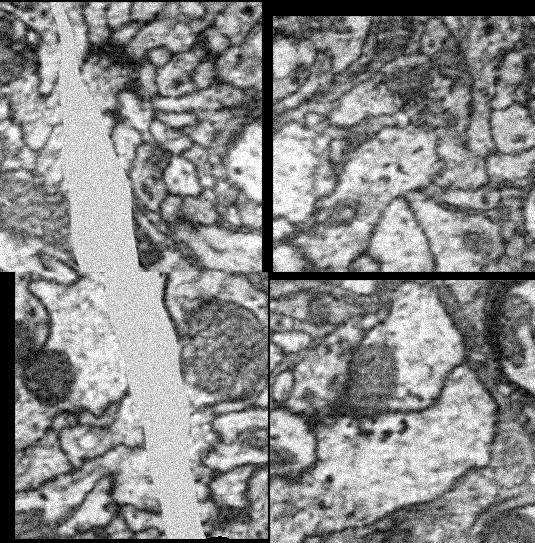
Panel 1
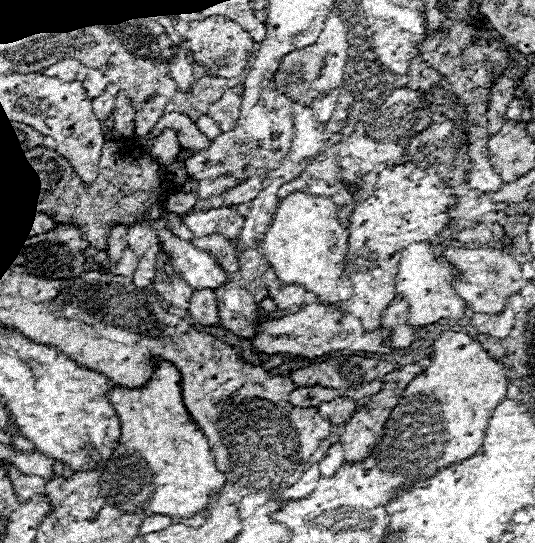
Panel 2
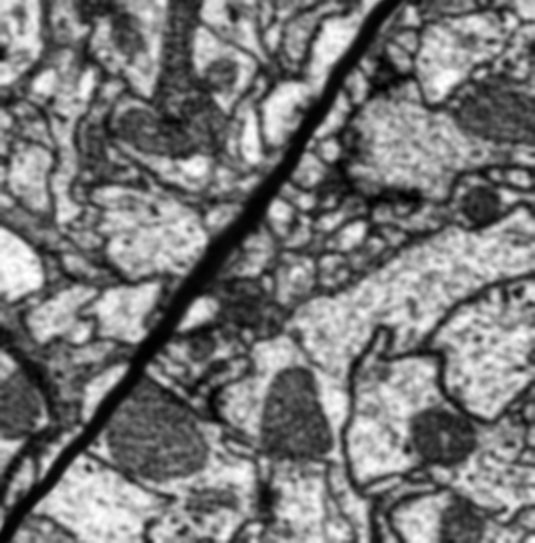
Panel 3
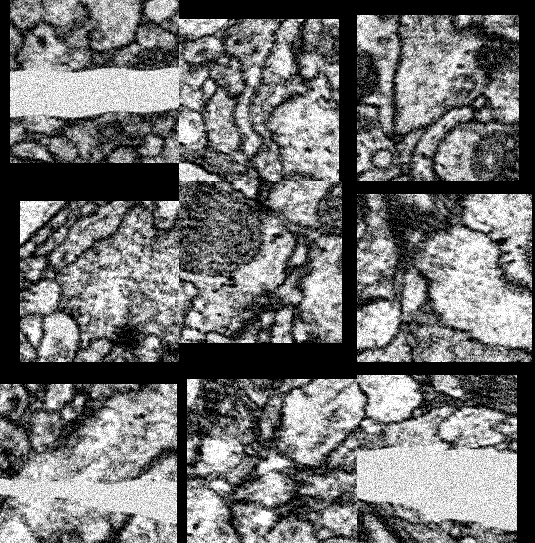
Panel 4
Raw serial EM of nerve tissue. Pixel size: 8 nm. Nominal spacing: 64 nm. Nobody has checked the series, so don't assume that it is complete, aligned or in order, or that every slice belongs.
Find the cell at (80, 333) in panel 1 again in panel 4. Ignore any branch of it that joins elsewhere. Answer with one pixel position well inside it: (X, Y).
(436, 71)

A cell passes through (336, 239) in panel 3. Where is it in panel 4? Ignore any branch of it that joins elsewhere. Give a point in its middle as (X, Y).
(60, 392)

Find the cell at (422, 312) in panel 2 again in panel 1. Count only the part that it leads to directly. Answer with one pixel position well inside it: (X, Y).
(397, 243)

